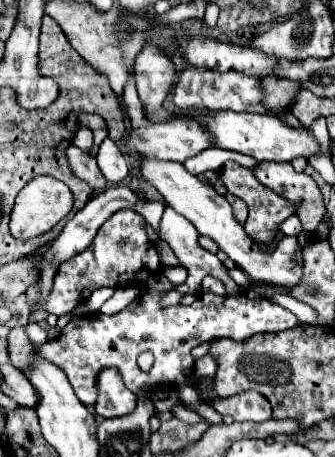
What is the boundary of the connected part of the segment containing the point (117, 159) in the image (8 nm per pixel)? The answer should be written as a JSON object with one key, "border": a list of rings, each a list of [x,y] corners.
{"border":[[[106,137],[100,145],[100,151],[98,151],[98,167],[102,171],[102,175],[106,177],[108,183],[112,185],[118,185],[126,179],[128,175],[128,161],[124,157],[124,153],[120,153],[118,145]]]}

